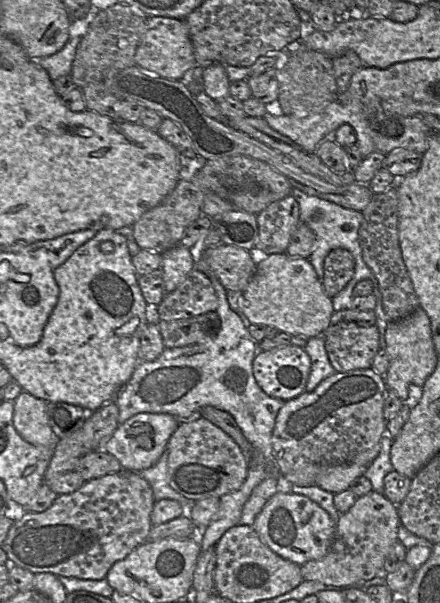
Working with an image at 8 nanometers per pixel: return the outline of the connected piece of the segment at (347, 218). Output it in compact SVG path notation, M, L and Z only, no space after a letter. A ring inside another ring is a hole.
M293 188L293 190L291 191L291 195L298 202L300 211L300 222L308 225L308 227L315 234L316 239L313 245L313 251L308 259L321 282L324 276L324 259L332 249L344 248L353 255L355 260L355 269L352 279L348 282L348 284L342 291L331 298L334 311L348 309L348 304L354 297L353 289L359 281L369 279L374 282L375 286L377 286L374 274L362 258L362 251L359 244L358 230L363 219L362 212L342 207L336 203L321 199L317 196L308 195L295 188ZM318 210L322 211L322 218L315 217L314 213Z

